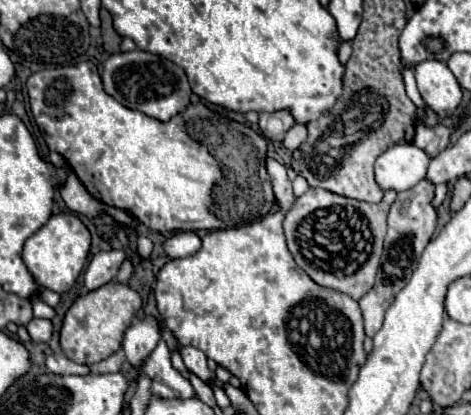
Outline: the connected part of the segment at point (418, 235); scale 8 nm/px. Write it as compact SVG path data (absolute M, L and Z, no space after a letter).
M419 181L415 187L397 193L397 199L391 205L389 211L389 227L387 227L387 237L385 237L385 251L381 257L381 267L375 279L375 285L369 289L367 295L361 297L359 307L363 311L363 319L365 319L365 333L367 337L373 337L383 323L385 311L391 307L395 293L399 293L401 287L407 285L407 281L411 279L411 273L417 267L417 261L425 249L425 245L429 243L435 225L437 225L437 211L431 205L433 199L433 185L429 181Z

